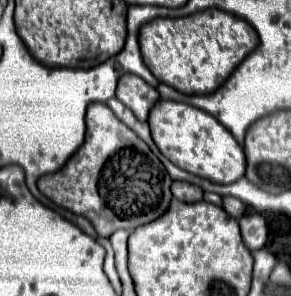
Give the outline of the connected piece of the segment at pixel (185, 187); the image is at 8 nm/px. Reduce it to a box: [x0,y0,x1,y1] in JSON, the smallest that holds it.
[172,181,204,203]

